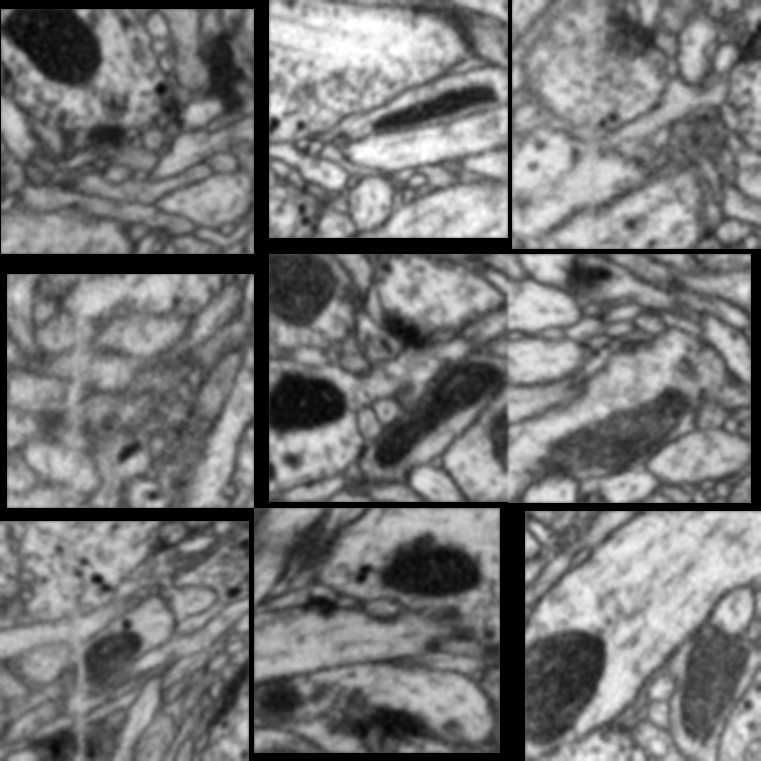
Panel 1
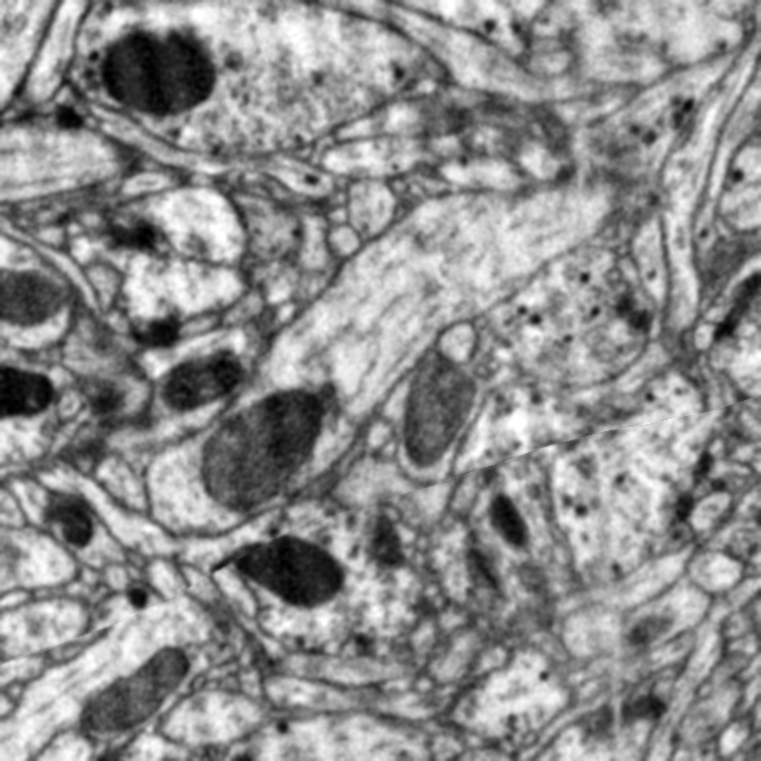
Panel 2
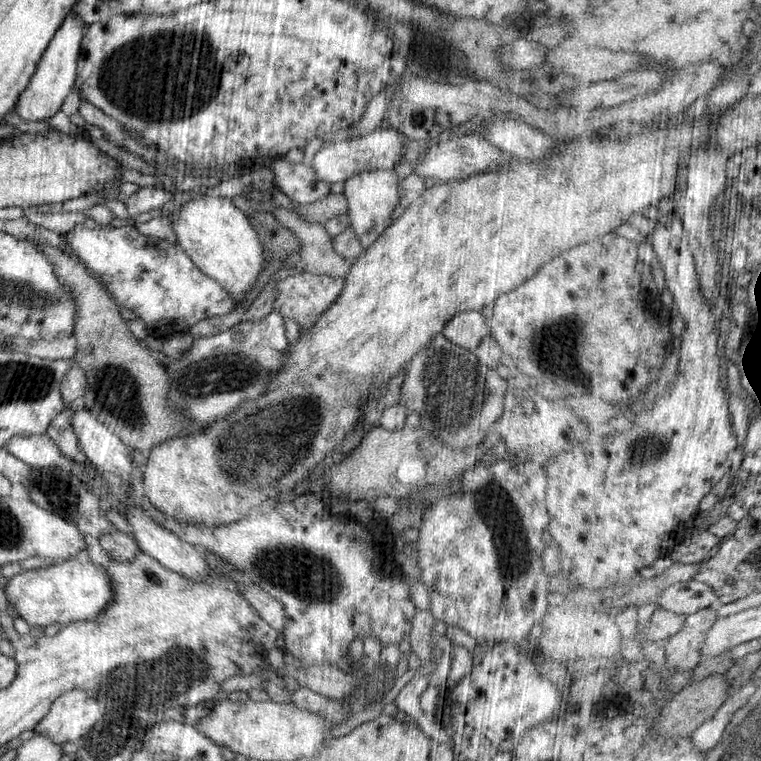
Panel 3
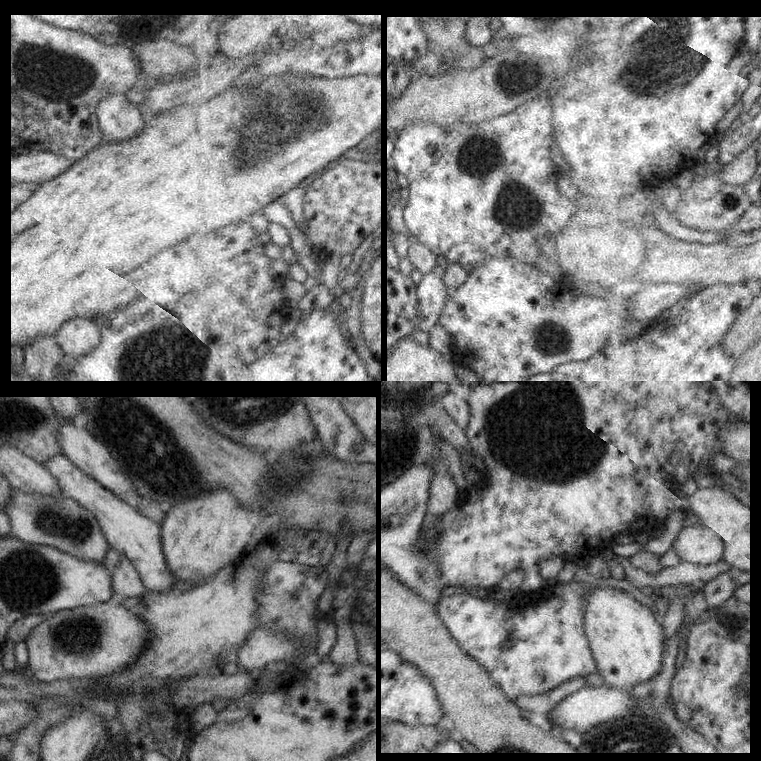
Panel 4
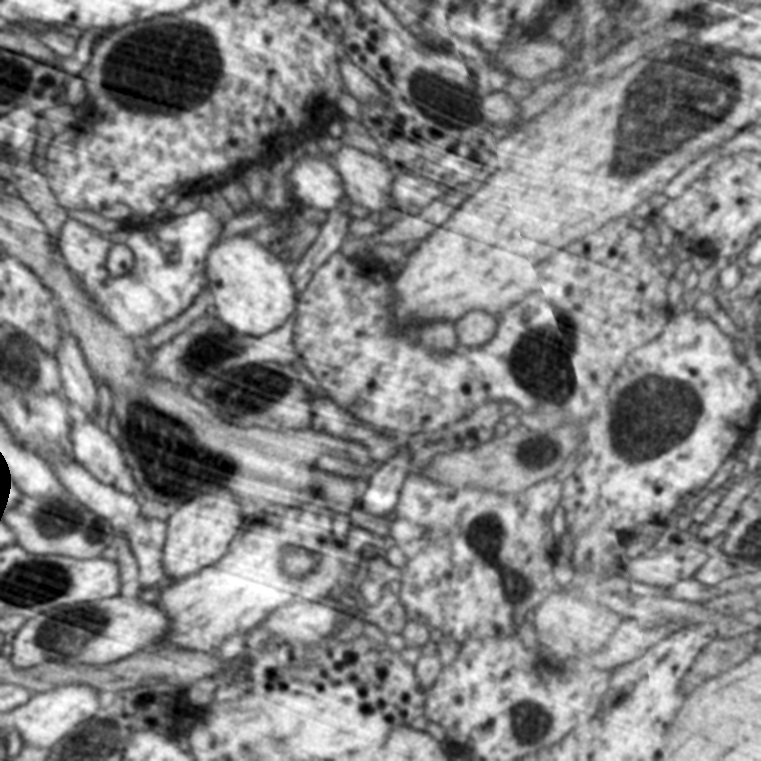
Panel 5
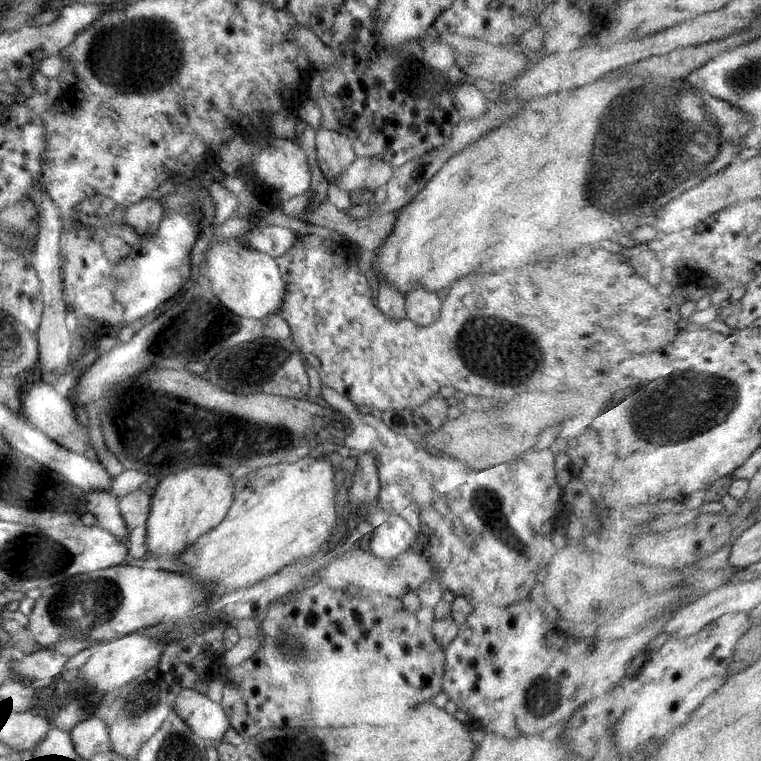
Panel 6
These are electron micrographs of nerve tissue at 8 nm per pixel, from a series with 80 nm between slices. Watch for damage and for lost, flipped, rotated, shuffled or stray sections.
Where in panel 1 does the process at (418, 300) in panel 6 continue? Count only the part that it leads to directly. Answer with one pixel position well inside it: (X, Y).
(732, 613)

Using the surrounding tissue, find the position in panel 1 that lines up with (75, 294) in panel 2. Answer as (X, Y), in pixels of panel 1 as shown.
(335, 285)

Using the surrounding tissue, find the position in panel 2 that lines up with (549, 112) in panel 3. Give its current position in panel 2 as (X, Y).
(551, 120)

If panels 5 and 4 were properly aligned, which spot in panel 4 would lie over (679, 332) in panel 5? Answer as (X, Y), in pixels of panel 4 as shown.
(300, 337)

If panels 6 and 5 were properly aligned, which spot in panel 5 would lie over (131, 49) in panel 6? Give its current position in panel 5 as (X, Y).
(157, 65)

